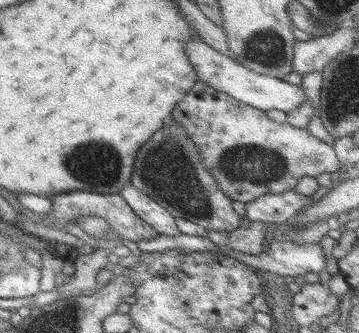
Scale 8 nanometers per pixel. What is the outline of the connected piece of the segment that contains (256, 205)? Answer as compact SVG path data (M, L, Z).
M318 186L311 196L302 196L296 190L288 190L257 197L245 204L246 219L249 222L271 223L273 226L284 224L284 221L294 217L304 207L320 201L330 189L332 187Z

